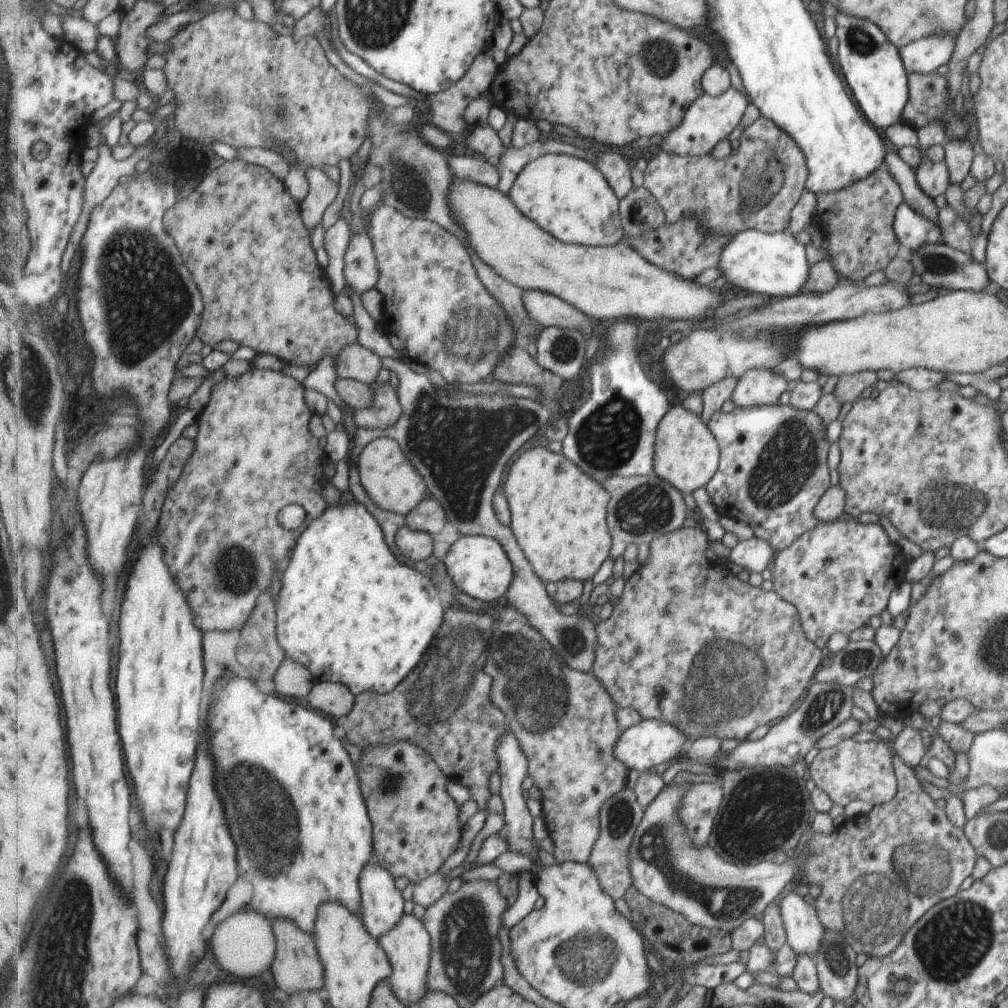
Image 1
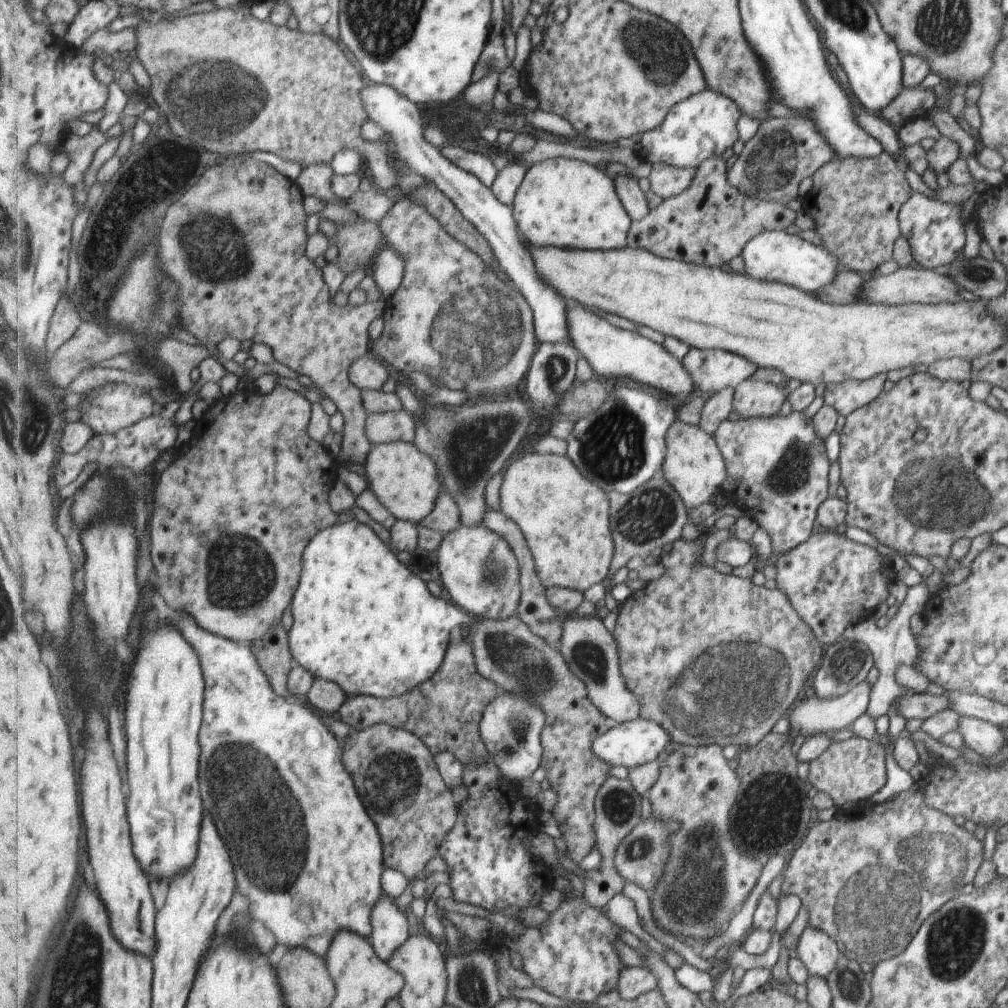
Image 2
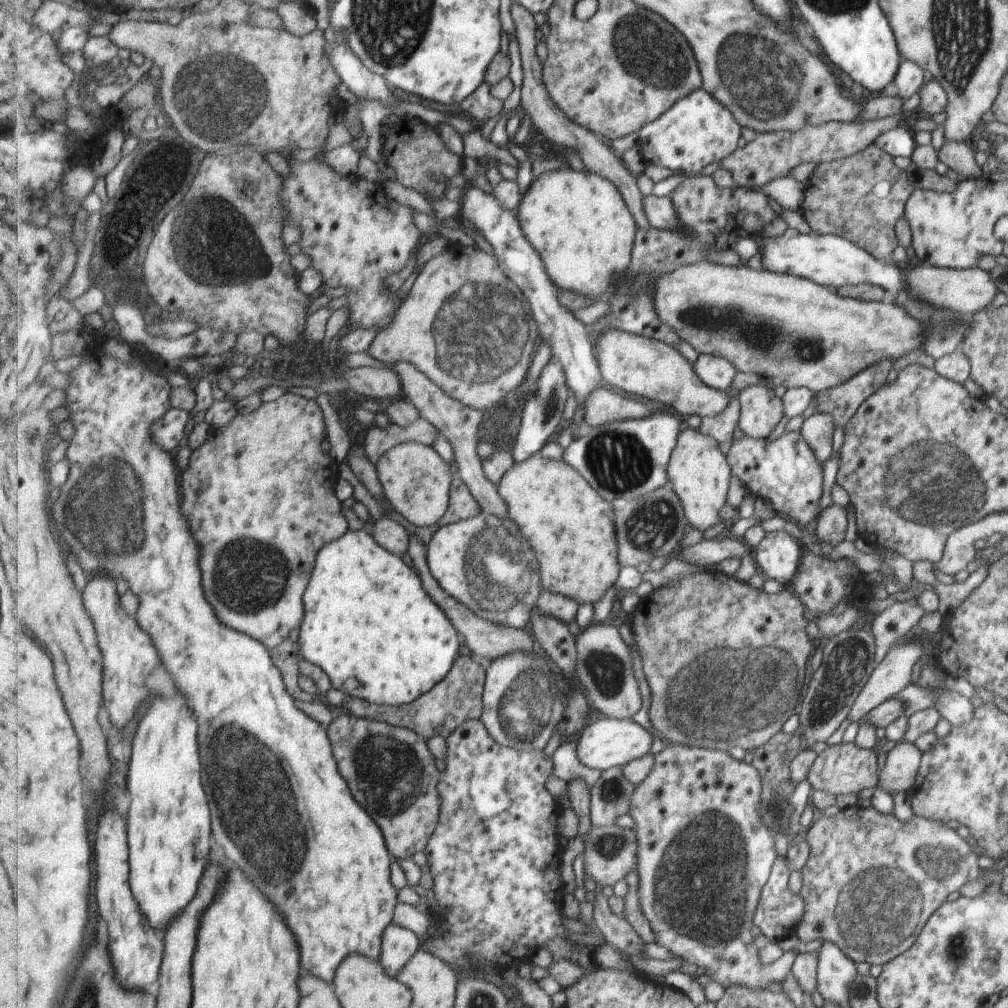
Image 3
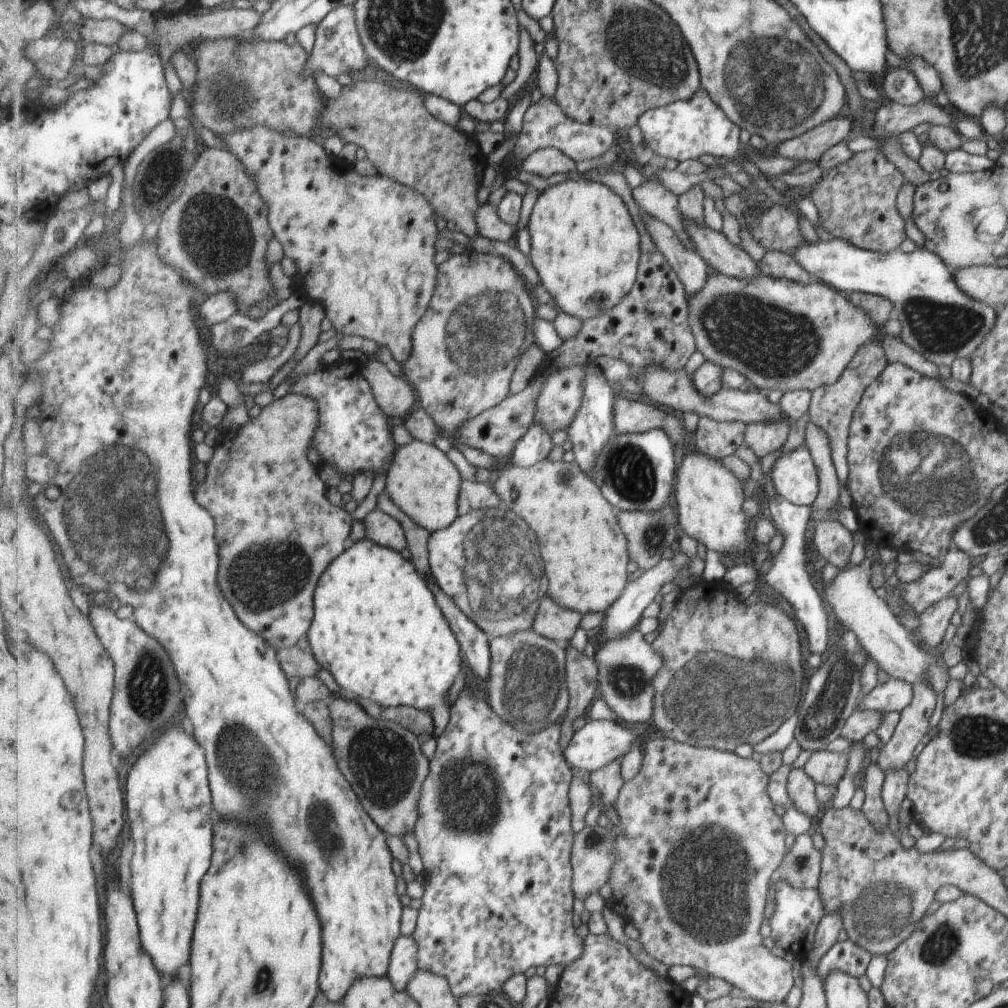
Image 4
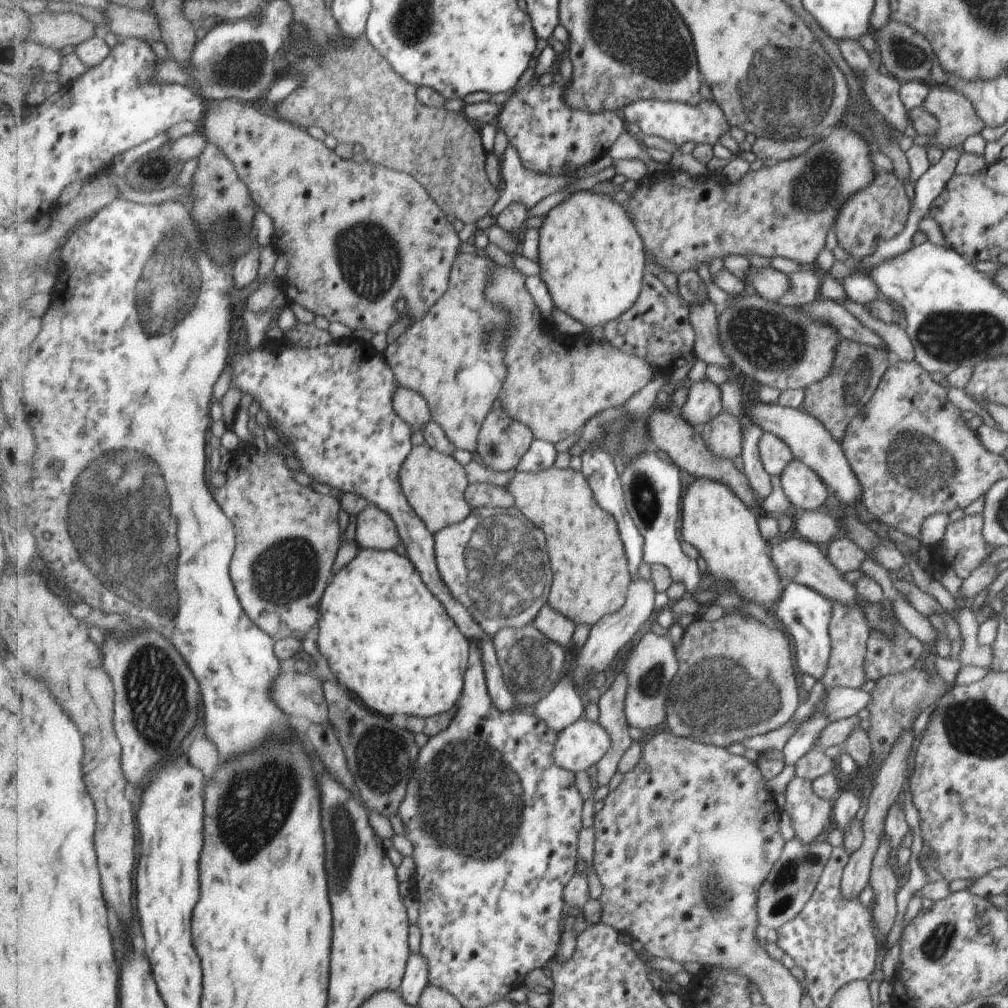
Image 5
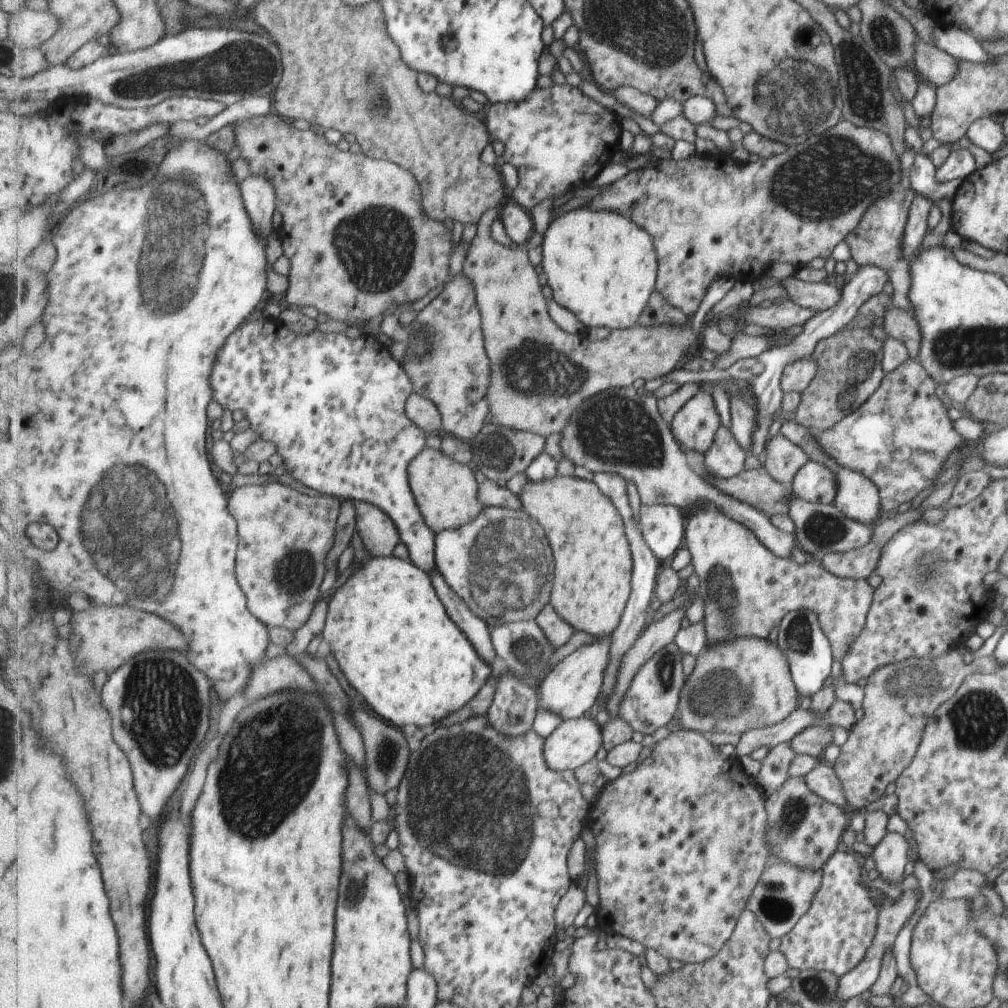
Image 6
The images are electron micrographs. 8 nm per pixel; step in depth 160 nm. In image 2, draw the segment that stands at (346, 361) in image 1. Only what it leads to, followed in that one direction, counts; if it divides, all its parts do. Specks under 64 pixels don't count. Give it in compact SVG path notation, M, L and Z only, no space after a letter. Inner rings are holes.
M370 352L359 359L350 368L352 384L363 390L381 390L387 382L387 378L397 374L384 361Z

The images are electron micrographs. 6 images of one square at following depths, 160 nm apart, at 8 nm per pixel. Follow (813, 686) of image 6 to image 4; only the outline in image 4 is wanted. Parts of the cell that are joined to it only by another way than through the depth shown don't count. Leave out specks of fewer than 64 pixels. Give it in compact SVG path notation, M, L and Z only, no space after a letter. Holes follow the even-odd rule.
M776 493L774 497L766 496L766 500L769 502L767 510L769 510L769 516L773 520L774 527L777 532L781 534L782 544L779 550L773 554L771 558L771 566L765 569L767 572L763 573L765 580L763 580L768 586L771 586L783 598L786 600L793 610L795 610L794 617L797 622L801 623L801 626L805 631L805 640L807 646L807 654L824 654L831 639L827 636L829 632L829 626L827 626L827 614L823 610L823 602L817 594L817 590L811 584L809 580L809 574L805 569L805 559L803 554L803 544L805 544L805 536L803 536L803 530L807 520L810 519L810 511L812 508L810 505L794 505L787 502L784 498L779 497Z

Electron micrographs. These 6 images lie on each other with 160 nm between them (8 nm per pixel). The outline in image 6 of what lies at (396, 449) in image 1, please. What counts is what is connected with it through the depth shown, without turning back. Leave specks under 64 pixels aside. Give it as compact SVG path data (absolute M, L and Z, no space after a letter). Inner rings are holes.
M425 447L408 465L408 480L416 495L425 522L439 534L445 529L456 529L474 521L485 506L478 499L478 484L474 469L457 462L440 449Z

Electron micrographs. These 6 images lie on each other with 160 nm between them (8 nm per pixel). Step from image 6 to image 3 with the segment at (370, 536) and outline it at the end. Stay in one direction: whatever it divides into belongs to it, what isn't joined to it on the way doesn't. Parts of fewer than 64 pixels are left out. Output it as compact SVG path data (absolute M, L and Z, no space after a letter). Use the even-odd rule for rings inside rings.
M387 518L373 522L371 533L380 546L401 556L409 551L409 533L399 522Z

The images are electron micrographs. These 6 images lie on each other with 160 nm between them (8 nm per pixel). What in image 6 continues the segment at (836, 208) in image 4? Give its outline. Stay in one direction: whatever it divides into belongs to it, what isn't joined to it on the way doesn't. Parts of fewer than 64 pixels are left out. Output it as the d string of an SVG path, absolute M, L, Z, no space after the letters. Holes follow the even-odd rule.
M910 187L889 191L864 210L859 224L844 238L850 257L855 264L875 265L886 272L893 289L891 304L897 308L909 310L911 306L907 291L910 285L910 262L909 259L902 258L900 240L901 237L904 237L904 226L907 224L908 218L907 210L910 209L909 204L912 204L911 198L913 198L913 189Z

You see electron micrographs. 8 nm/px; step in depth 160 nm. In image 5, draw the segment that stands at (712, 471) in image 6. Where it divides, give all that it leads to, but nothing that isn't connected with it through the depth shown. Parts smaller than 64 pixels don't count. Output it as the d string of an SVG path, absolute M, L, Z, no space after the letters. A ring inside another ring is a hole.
M723 410L711 421L704 422L700 435L716 457L733 460L742 449L742 426L741 419Z

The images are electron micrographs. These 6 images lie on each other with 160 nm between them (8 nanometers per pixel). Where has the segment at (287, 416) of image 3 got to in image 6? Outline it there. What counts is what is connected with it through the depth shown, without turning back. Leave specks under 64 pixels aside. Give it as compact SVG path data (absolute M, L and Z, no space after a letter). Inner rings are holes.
M269 474L272 477L272 481L264 484L256 485L242 485L240 487L234 487L230 491L229 497L229 510L233 510L233 516L237 518L239 522L239 530L241 530L241 542L239 542L239 552L237 552L237 578L241 582L244 593L248 595L248 607L254 615L261 622L264 622L269 628L278 626L282 629L287 629L293 632L297 632L299 629L306 625L306 622L311 618L316 602L319 600L319 594L321 594L321 584L323 584L323 578L325 578L325 571L328 568L328 558L336 544L336 532L339 525L340 514L342 509L342 500L333 495L323 495L309 497L301 492L297 492L291 488L291 486L285 486L277 480L277 476Z

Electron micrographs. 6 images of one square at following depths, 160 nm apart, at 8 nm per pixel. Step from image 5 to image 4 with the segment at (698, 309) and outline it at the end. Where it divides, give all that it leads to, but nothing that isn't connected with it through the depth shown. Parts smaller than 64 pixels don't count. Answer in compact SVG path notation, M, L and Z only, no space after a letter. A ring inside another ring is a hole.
M640 208L640 213L652 242L675 269L687 297L692 297L702 289L709 268L695 251L687 250L687 247L683 246L672 226L665 224L645 209Z

